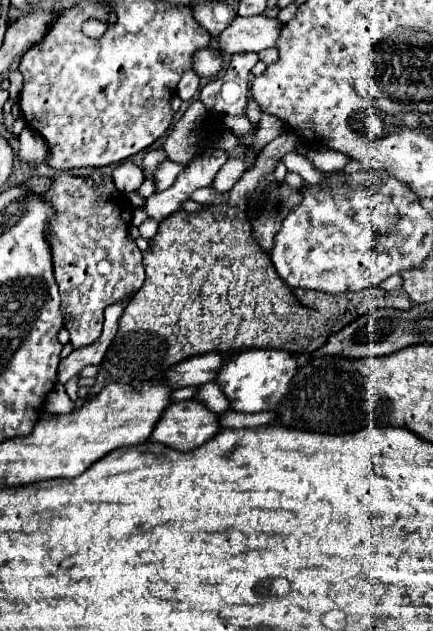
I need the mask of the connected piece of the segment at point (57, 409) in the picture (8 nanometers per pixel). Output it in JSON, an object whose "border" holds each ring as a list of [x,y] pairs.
{"border":[[[57,384],[57,386],[53,388],[53,392],[49,394],[49,398],[47,398],[45,410],[53,412],[53,414],[67,414],[67,412],[71,412],[73,408],[75,408],[75,404],[69,400],[63,384]]]}

